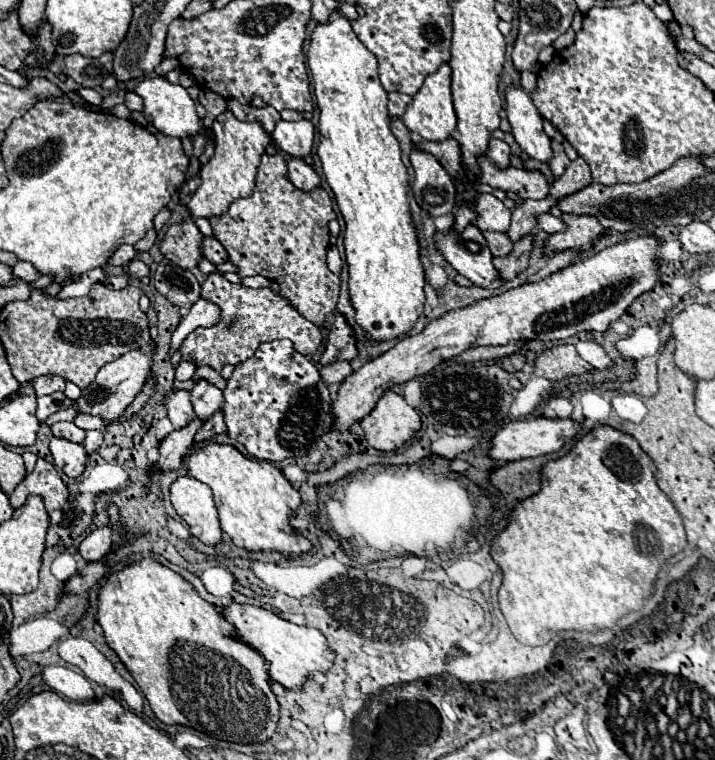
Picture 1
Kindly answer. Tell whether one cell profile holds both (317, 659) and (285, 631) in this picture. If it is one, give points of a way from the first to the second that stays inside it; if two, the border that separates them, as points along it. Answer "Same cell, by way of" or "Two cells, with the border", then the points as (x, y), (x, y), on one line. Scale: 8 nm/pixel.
Same cell, by way of (298, 649)

